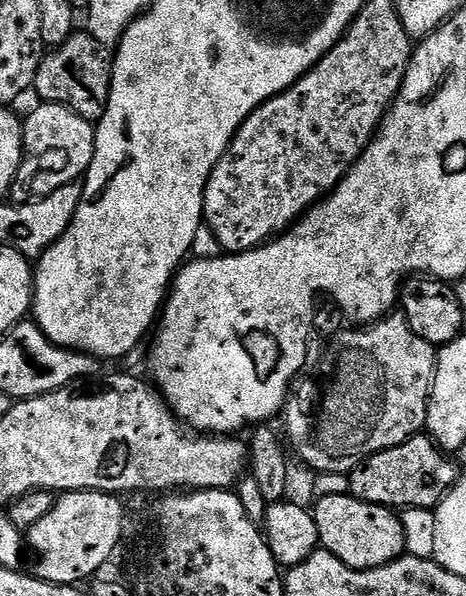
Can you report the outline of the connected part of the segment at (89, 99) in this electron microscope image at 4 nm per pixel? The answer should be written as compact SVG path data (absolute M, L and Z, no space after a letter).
M75 33L63 45L52 48L42 58L33 82L38 100L69 107L88 123L96 124L103 117L111 85L111 55L88 33Z

